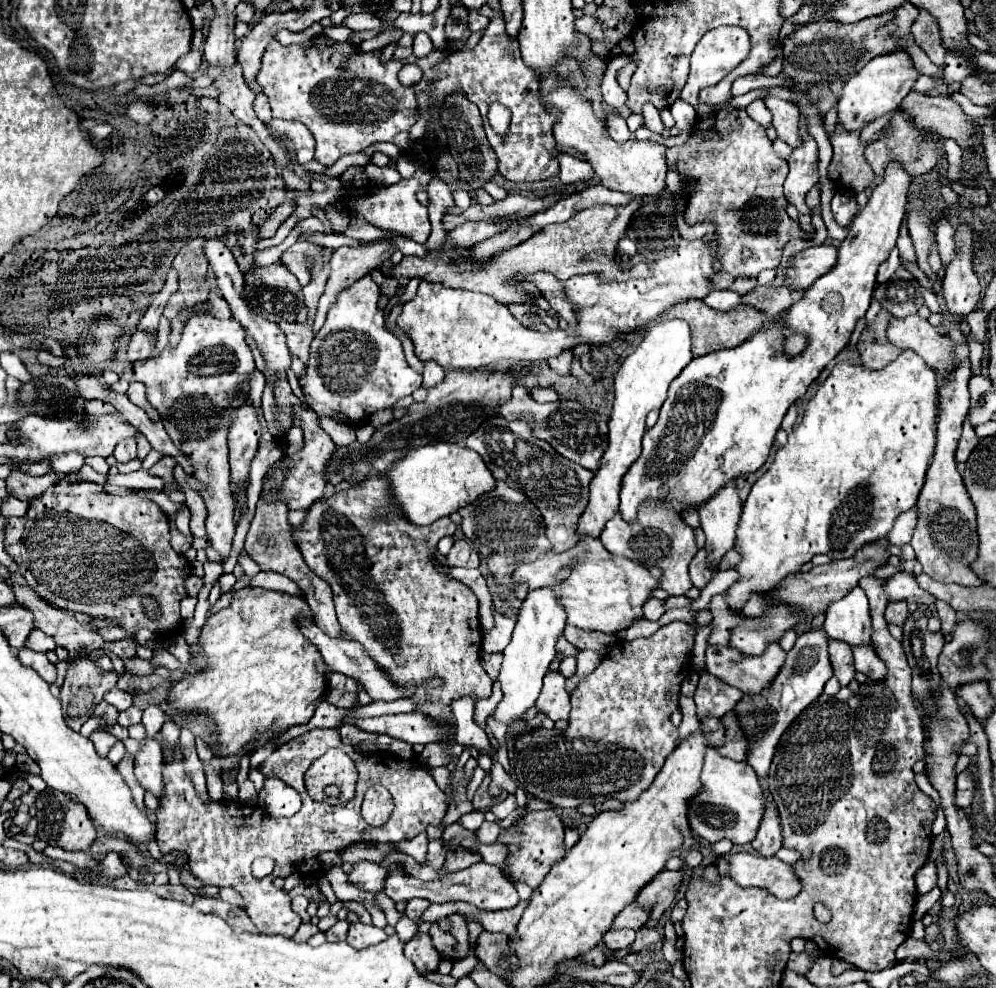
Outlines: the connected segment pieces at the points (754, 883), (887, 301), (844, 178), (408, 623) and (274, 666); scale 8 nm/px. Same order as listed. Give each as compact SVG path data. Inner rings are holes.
M738 853L730 859L730 877L742 887L768 889L778 899L790 899L800 893L800 879L796 879L792 865L776 857Z
M894 277L884 285L878 285L874 297L894 317L908 317L912 313L918 313L918 309L924 305L920 285L912 277Z
M836 123L830 143L834 147L834 157L828 167L830 179L846 185L846 191L850 193L860 193L866 191L866 187L872 187L874 171L864 159L864 147L868 147L870 141L862 141L860 131L844 131L840 123Z
M384 473L374 477L368 475L364 483L320 499L320 503L306 511L304 523L292 527L304 561L334 591L338 621L346 637L352 635L354 641L362 643L372 659L388 671L392 681L400 687L422 685L430 675L440 675L444 679L444 687L416 687L416 695L412 697L412 701L418 703L418 711L424 711L432 719L452 717L450 703L456 697L476 695L478 699L488 699L492 693L492 679L480 665L482 627L478 621L478 599L470 587L436 571L436 545L446 535L454 537L454 531L456 525L450 517L442 517L428 527L416 527L407 521L392 499Z
M246 587L234 593L228 609L208 617L202 627L200 657L192 657L190 663L202 665L206 671L174 683L166 699L176 711L200 711L218 725L218 757L236 763L254 735L258 735L256 747L260 747L268 743L270 733L282 733L312 719L328 689L328 679L318 669L326 667L322 655L300 633L300 617L312 619L302 595Z

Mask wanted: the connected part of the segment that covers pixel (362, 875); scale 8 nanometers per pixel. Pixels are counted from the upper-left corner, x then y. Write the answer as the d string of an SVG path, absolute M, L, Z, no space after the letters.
M362 861L354 867L354 871L348 875L350 881L366 891L372 891L372 893L382 893L384 891L384 875L388 875L388 871L396 867L396 861L394 863L388 863L388 865L376 865L376 863L368 863L368 861Z

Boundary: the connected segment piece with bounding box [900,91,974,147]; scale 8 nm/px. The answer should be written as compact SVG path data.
M916 91L904 97L900 103L906 113L914 117L914 123L922 129L934 129L942 137L954 139L960 147L968 143L968 135L972 135L972 117L968 117L960 103L950 97L928 97Z

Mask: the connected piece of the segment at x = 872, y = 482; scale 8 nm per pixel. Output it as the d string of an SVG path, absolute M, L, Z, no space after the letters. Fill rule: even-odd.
M902 351L902 355L894 363L886 365L880 371L872 371L872 369L866 369L862 365L852 365L852 363L836 363L830 377L818 387L816 397L808 403L808 407L804 411L804 417L802 417L802 423L788 435L788 443L776 451L772 467L764 473L764 477L760 477L756 481L756 485L752 487L752 491L750 491L746 503L744 503L744 511L742 511L740 525L738 525L738 531L736 531L736 545L734 545L734 549L742 557L734 565L734 569L738 571L738 579L724 593L724 599L726 599L728 607L732 607L734 615L744 619L746 615L740 615L740 607L744 607L744 603L750 599L752 593L758 593L764 599L768 599L766 595L772 593L782 583L782 579L786 579L790 573L800 573L802 565L812 561L814 555L824 553L824 555L830 555L832 559L848 559L864 543L886 537L888 531L892 529L896 517L916 505L916 499L920 495L920 487L924 485L924 475L928 471L928 465L932 461L934 447L936 447L936 413L938 413L936 389L938 389L936 387L936 373L930 367L926 367L922 357L912 355L912 351Z

